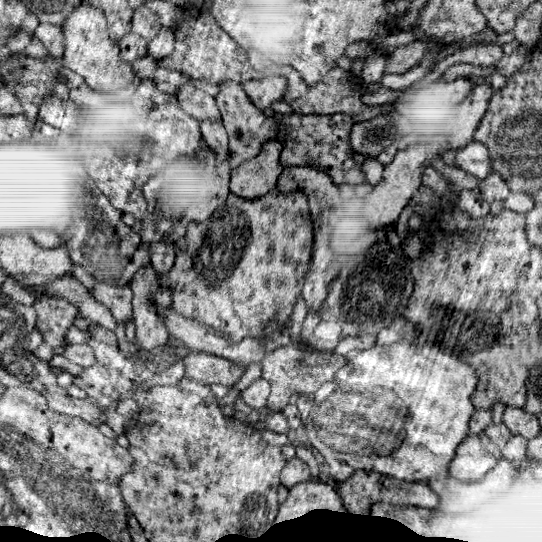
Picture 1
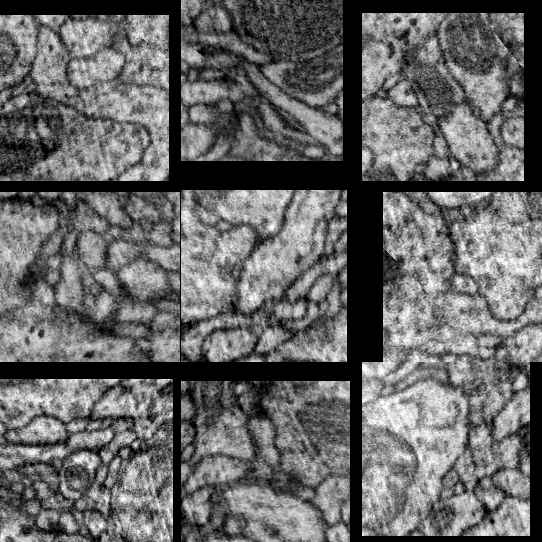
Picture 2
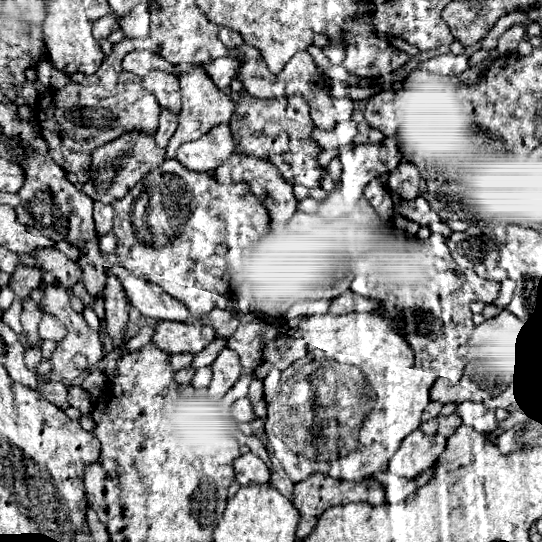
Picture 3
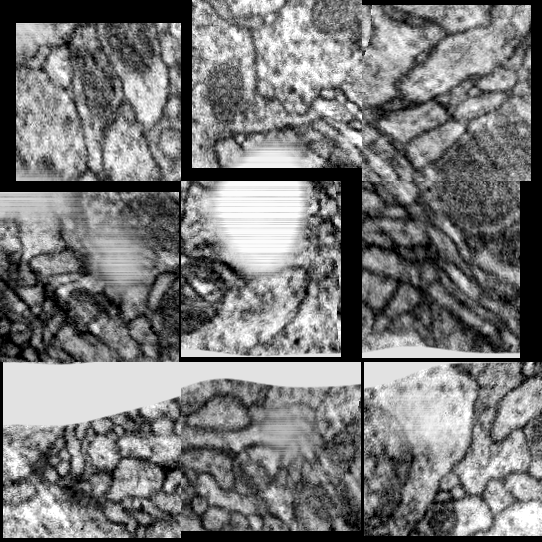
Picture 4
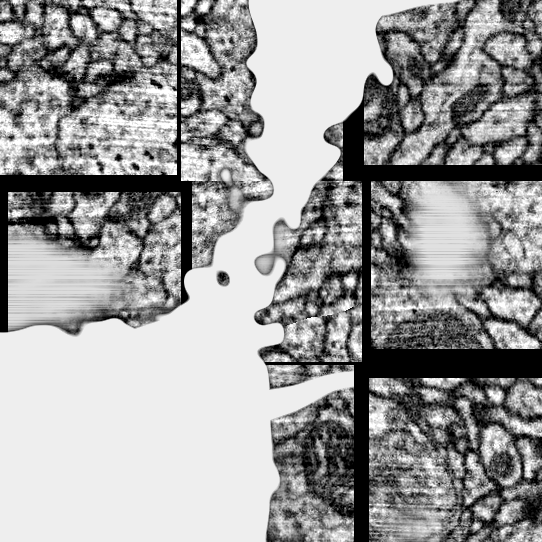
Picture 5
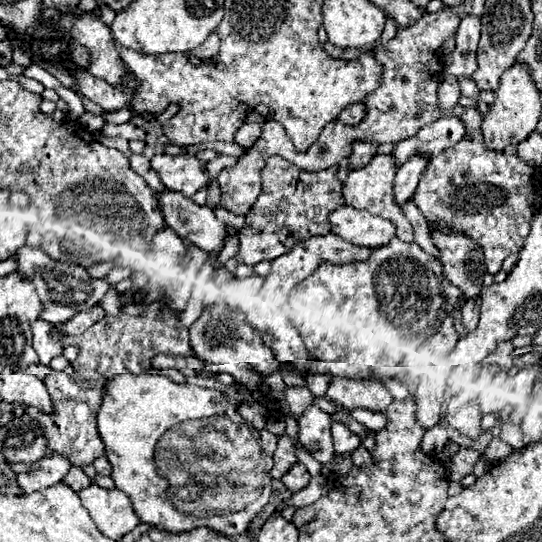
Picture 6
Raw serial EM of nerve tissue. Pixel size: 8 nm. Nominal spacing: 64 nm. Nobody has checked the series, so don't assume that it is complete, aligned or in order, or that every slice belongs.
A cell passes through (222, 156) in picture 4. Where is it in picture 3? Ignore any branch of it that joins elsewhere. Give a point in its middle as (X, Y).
(139, 62)

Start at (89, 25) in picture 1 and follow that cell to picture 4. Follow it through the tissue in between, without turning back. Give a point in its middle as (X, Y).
(129, 163)

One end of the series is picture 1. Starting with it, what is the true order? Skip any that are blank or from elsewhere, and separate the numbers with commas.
1, 3, 6, 5, 2, 4

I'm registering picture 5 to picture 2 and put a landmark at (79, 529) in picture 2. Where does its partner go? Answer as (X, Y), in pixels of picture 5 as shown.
(504, 519)

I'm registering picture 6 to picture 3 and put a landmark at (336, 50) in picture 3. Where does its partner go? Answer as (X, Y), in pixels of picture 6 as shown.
(240, 114)

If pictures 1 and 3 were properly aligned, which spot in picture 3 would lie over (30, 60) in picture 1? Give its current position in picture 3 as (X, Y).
(4, 25)

